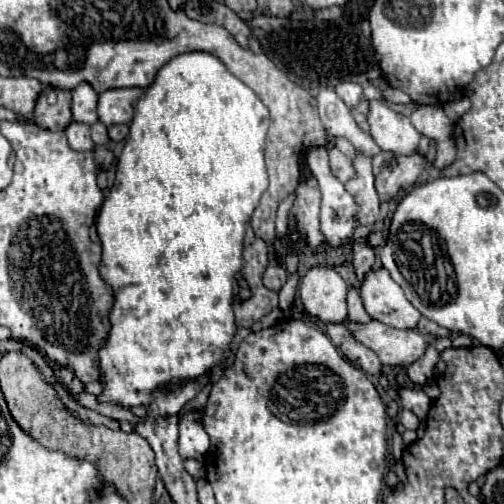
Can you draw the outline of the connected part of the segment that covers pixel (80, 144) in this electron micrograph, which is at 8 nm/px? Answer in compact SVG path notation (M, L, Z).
M72 121L66 127L66 135L68 135L68 143L72 149L76 151L92 151L94 149L94 141L90 139L90 127Z

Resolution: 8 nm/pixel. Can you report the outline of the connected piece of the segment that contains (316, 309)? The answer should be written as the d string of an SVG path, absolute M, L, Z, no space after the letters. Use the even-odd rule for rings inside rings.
M326 265L312 267L300 283L300 299L304 309L324 323L342 323L348 317L346 293L346 281L336 269Z

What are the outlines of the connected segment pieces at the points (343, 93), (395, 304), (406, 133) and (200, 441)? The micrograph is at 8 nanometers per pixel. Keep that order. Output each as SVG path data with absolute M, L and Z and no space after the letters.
M342 83L338 87L334 87L334 91L338 93L338 97L348 105L348 107L356 107L360 97L362 97L362 87L354 85L354 83Z
M372 269L362 281L364 307L372 319L390 327L412 329L422 317L420 311L406 299L402 287L382 269Z
M372 99L366 117L370 125L370 135L380 149L398 155L414 153L418 149L420 133L414 129L414 125L406 115L390 109L382 101Z
M188 411L180 419L180 447L178 453L186 459L192 457L196 461L202 461L208 447L210 447L210 437L204 431L204 425L198 421L202 415Z

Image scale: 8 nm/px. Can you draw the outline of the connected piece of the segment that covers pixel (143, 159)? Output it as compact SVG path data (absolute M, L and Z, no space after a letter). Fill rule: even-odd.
M204 51L194 53L182 53L168 61L156 75L154 83L146 89L144 97L134 103L134 119L130 123L130 137L122 149L122 155L118 159L118 171L116 181L108 197L104 199L98 217L96 217L96 229L102 243L102 261L100 261L100 277L106 285L110 285L114 293L114 303L108 313L110 319L110 331L98 351L98 369L100 369L100 381L104 383L104 391L98 395L100 403L114 403L124 409L130 407L148 407L152 403L152 393L166 385L166 381L174 387L186 385L190 381L196 381L204 377L214 367L224 365L226 357L230 355L230 345L236 333L236 321L232 311L232 281L234 275L244 267L244 235L246 225L262 197L268 185L268 173L264 167L264 141L268 131L268 109L258 101L258 95L248 89L238 77L234 77L222 61L218 61L214 55Z

